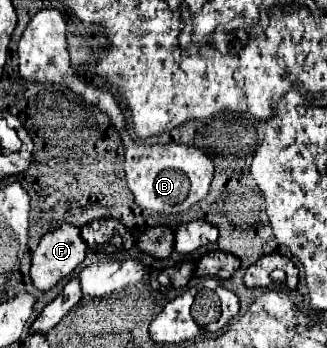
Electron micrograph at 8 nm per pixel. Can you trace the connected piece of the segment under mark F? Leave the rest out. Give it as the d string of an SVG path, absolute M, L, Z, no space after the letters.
M60 225L58 229L46 233L42 239L40 239L40 245L38 249L34 251L32 255L32 269L30 269L30 277L36 285L36 289L40 291L48 291L52 289L60 279L68 277L86 257L86 243L82 241L80 237L80 229L74 227L74 225Z

